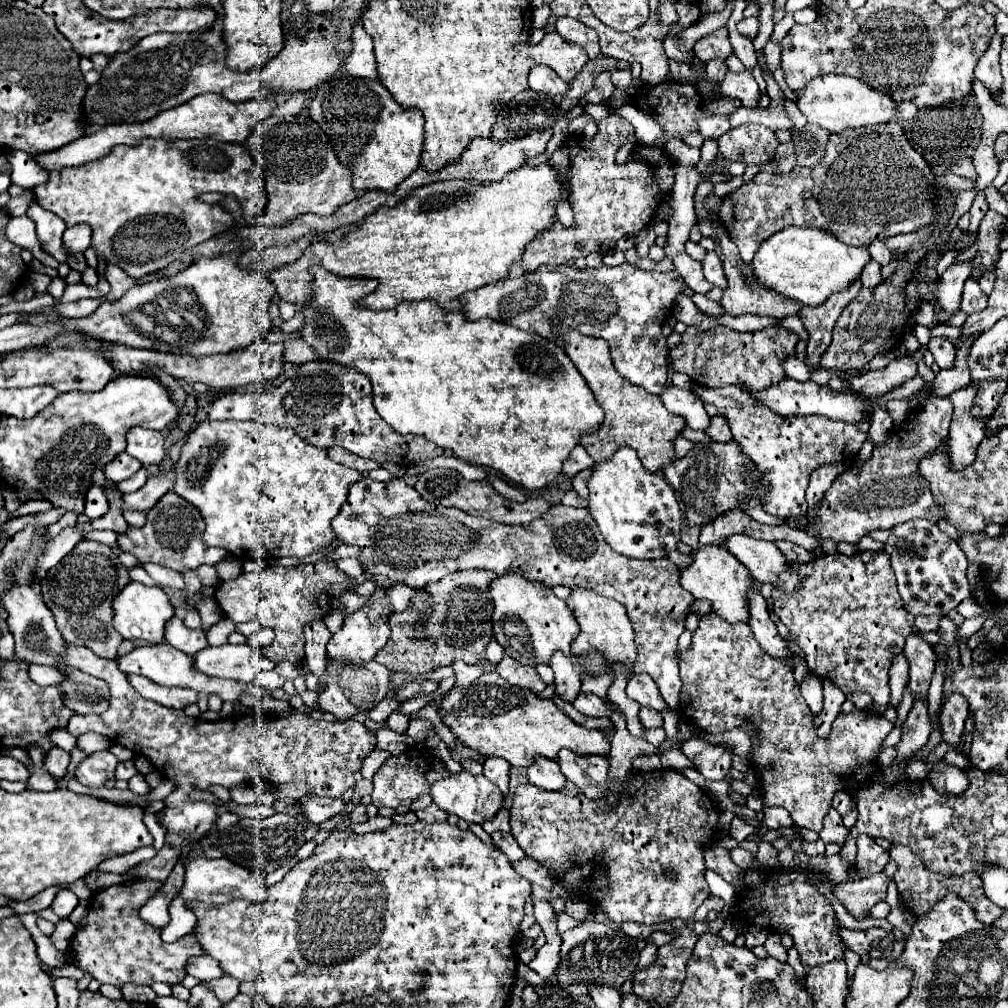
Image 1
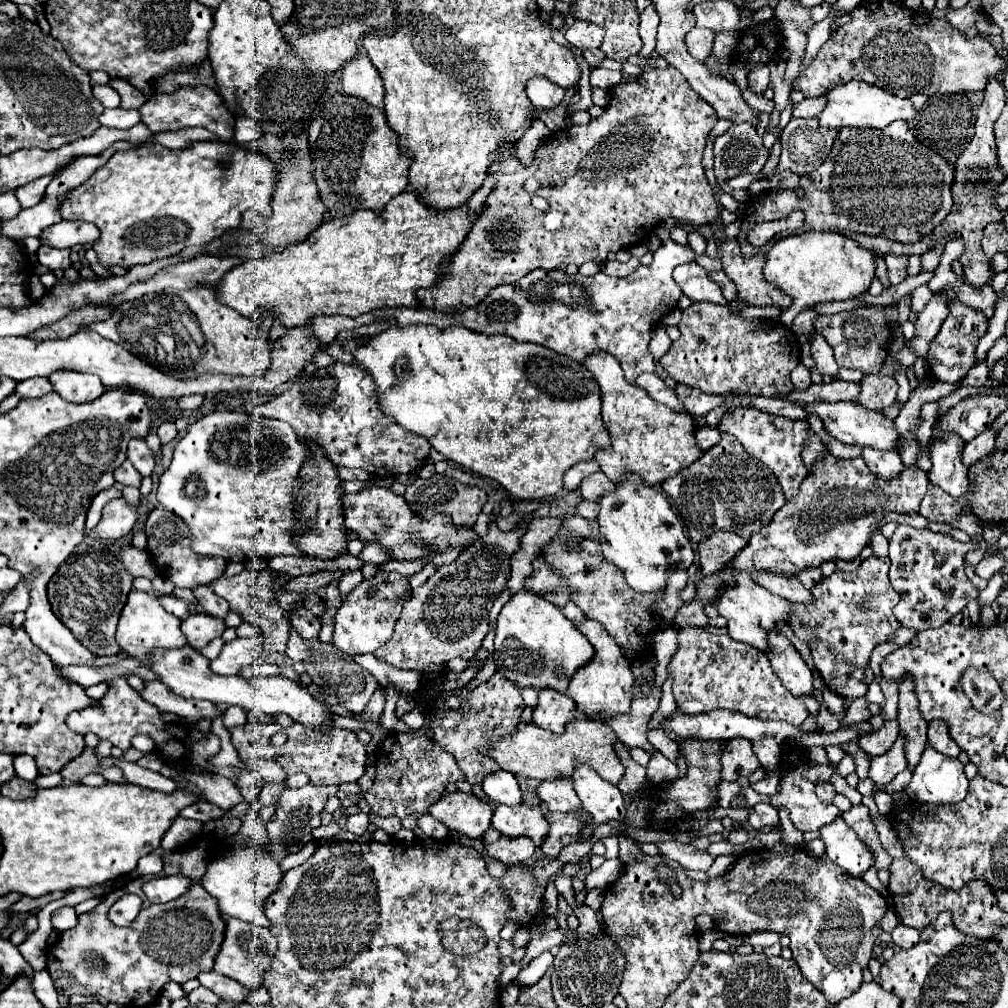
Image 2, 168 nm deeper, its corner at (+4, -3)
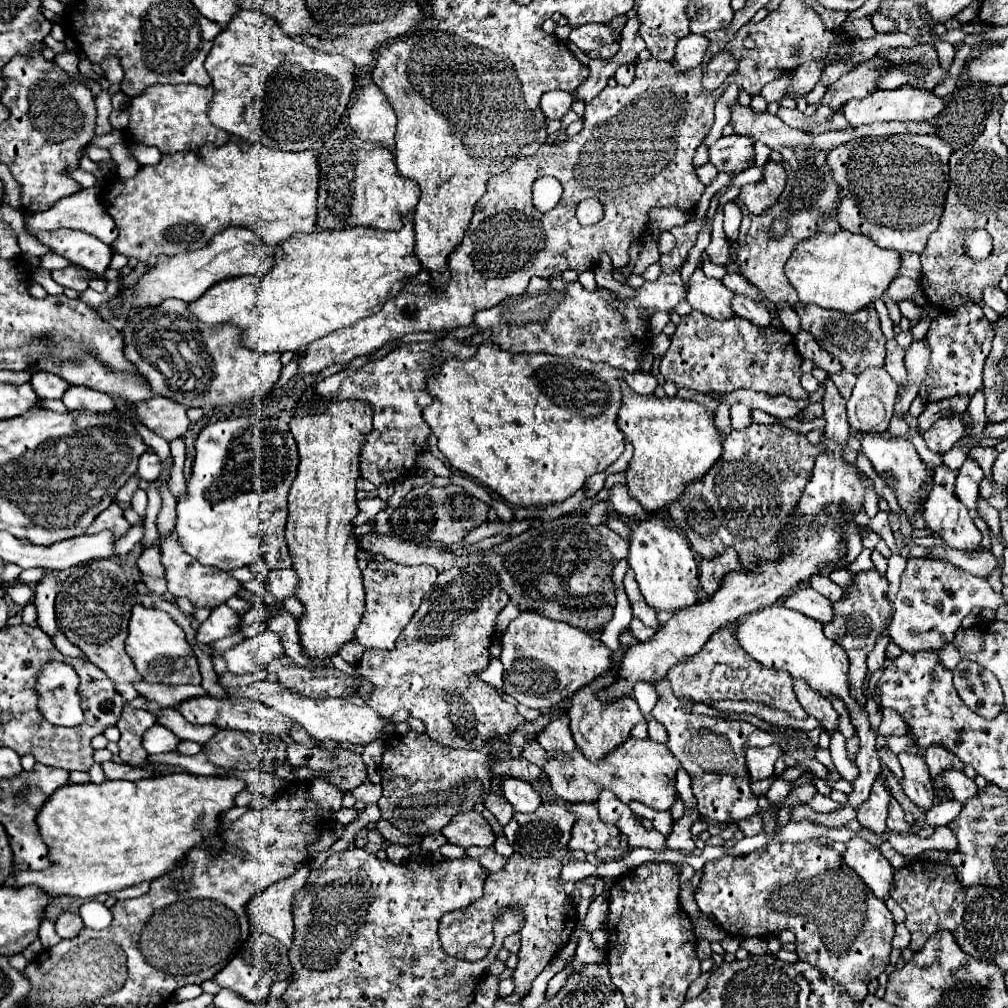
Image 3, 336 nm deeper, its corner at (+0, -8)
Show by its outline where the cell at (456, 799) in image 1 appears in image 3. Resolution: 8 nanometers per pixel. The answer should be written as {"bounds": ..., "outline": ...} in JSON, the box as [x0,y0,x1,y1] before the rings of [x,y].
{"bounds":[442,810,494,848],"outline":[[[476,810],[456,814],[448,826],[444,826],[442,834],[450,844],[470,848],[470,846],[480,846],[480,848],[494,848],[494,832],[488,828],[488,822],[482,814]]]}

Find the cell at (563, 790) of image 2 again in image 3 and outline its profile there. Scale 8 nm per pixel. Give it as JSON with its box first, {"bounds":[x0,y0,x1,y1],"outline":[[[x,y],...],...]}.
{"bounds":[568,802,620,854],"outline":[[[578,802],[578,804],[570,804],[570,810],[576,814],[572,838],[568,842],[568,846],[572,850],[582,850],[586,854],[594,854],[600,846],[604,846],[612,838],[620,836],[620,830],[616,826],[602,822],[594,804]]]}

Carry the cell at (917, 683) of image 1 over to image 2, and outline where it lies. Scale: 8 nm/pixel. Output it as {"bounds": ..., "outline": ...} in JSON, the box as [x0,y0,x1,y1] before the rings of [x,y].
{"bounds":[898,675,928,769],"outline":[[[904,675],[898,683],[900,687],[900,703],[898,703],[898,723],[900,733],[908,737],[908,769],[914,769],[920,761],[920,755],[926,745],[926,729],[928,723],[924,721],[920,709],[918,709],[918,697],[914,691],[914,679],[910,675]]]}

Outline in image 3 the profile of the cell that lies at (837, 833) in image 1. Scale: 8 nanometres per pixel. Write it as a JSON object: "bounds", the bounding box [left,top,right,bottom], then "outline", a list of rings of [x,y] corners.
{"bounds":[844,838,894,900],"outline":[[[852,838],[848,844],[848,850],[844,854],[846,864],[870,886],[876,898],[886,900],[890,896],[890,890],[894,888],[894,868],[888,864],[888,860],[872,848],[862,838]]]}

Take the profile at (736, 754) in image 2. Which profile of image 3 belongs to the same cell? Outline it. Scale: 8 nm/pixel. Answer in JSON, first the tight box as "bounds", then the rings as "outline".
{"bounds":[746,744,784,782],"outline":[[[778,744],[766,746],[766,748],[750,748],[746,750],[746,762],[752,782],[772,778],[774,776],[774,764],[784,754],[784,750]]]}

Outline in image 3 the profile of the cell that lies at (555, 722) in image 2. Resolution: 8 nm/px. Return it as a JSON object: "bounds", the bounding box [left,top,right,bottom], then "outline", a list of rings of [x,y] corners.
{"bounds":[538,714,576,752],"outline":[[[556,714],[556,718],[552,718],[552,722],[548,724],[548,730],[544,730],[544,734],[540,734],[538,742],[548,752],[554,752],[554,748],[558,748],[562,752],[572,752],[576,744],[572,742],[572,734],[568,730],[568,716]]]}

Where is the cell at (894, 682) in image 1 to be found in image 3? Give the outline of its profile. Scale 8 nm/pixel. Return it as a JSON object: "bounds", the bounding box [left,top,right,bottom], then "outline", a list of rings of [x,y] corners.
{"bounds":[878,710,906,736],"outline":[[[882,710],[882,724],[878,728],[880,736],[906,736],[904,720],[894,710]]]}

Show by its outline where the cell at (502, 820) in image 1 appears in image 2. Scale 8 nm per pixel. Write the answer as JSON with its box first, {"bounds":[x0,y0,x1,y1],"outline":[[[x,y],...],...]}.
{"bounds":[492,805,548,845],"outline":[[[498,805],[494,809],[492,817],[492,829],[502,831],[504,835],[516,837],[516,835],[528,835],[534,839],[536,845],[544,839],[544,833],[548,833],[548,821],[544,821],[544,815],[528,805]]]}

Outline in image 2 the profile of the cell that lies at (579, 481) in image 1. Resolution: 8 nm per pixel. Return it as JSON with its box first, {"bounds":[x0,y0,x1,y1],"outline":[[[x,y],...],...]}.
{"bounds":[578,471,614,501],"outline":[[[596,471],[596,473],[582,479],[578,493],[586,501],[596,501],[596,497],[600,497],[600,493],[612,491],[612,489],[614,489],[614,483],[602,471]]]}

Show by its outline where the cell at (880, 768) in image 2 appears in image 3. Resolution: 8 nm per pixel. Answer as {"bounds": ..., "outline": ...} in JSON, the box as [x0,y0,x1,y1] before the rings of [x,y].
{"bounds":[858,772,892,834],"outline":[[[880,772],[874,786],[872,786],[872,794],[870,798],[864,802],[864,806],[860,806],[858,810],[858,822],[864,828],[870,828],[874,834],[882,834],[886,832],[886,816],[888,816],[888,798],[892,798],[892,794],[888,792],[886,786],[886,776]]]}

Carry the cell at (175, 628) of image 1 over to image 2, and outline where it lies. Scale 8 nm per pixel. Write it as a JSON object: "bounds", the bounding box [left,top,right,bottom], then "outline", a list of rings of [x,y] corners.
{"bounds":[182,613,224,651],"outline":[[[196,613],[182,619],[182,633],[188,639],[188,647],[202,651],[212,639],[224,633],[224,621],[216,617],[208,617],[206,613]]]}

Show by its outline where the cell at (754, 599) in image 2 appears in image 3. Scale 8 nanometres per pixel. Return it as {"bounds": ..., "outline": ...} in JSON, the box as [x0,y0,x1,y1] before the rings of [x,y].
{"bounds":[736,602,880,828],"outline":[[[780,602],[764,608],[764,612],[754,612],[748,616],[748,620],[744,620],[742,624],[738,624],[736,630],[736,638],[740,642],[740,646],[756,660],[760,660],[766,668],[774,668],[774,670],[786,670],[790,672],[794,678],[802,678],[808,686],[812,686],[816,692],[820,692],[824,698],[838,698],[844,702],[846,712],[850,716],[852,726],[856,728],[856,736],[860,738],[860,750],[856,756],[856,766],[860,770],[858,778],[852,782],[852,792],[848,794],[846,804],[840,810],[834,812],[814,812],[808,806],[792,806],[790,814],[792,820],[810,820],[816,824],[824,824],[824,826],[832,826],[832,828],[844,828],[850,820],[856,818],[856,808],[868,800],[872,784],[880,772],[880,762],[876,758],[874,746],[876,746],[876,732],[870,728],[868,722],[868,714],[866,708],[860,706],[856,702],[856,698],[850,694],[850,682],[848,682],[848,656],[844,652],[844,648],[840,644],[836,644],[834,640],[826,638],[822,632],[822,624],[796,612],[790,610],[786,606],[782,606]]]}

